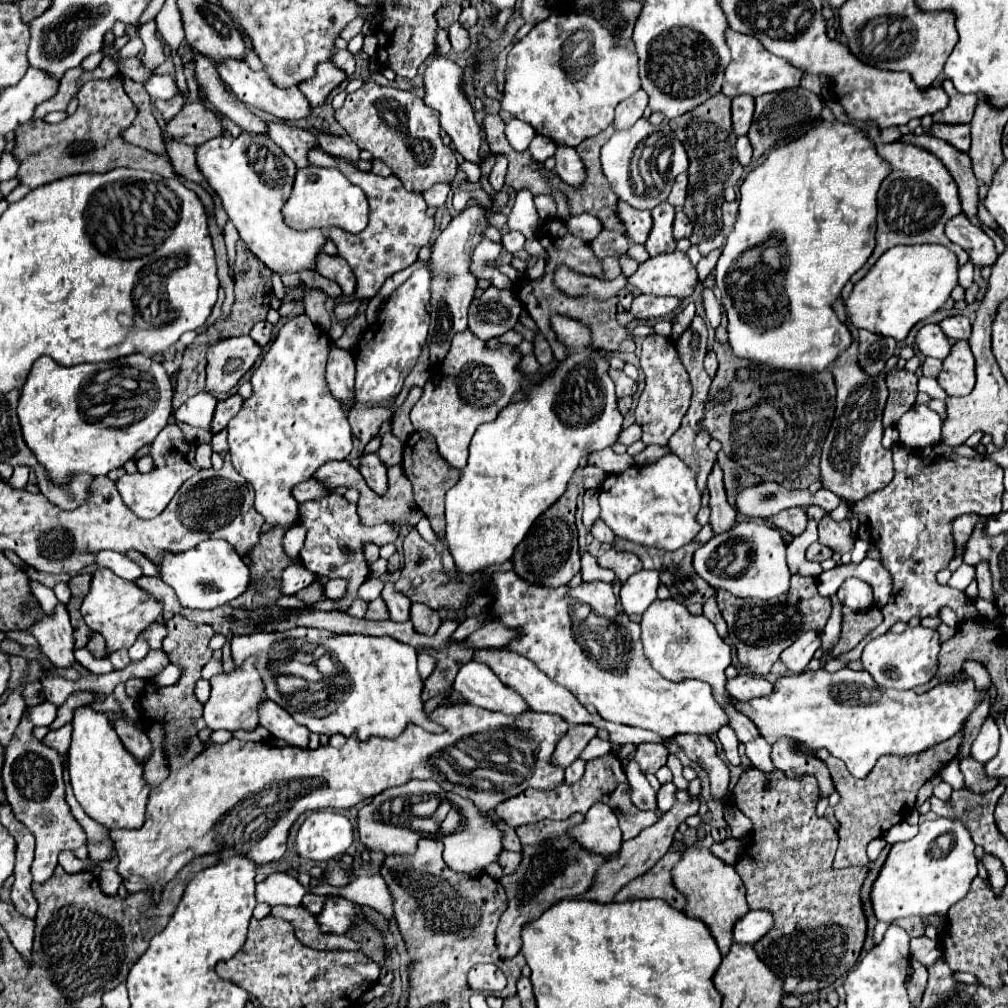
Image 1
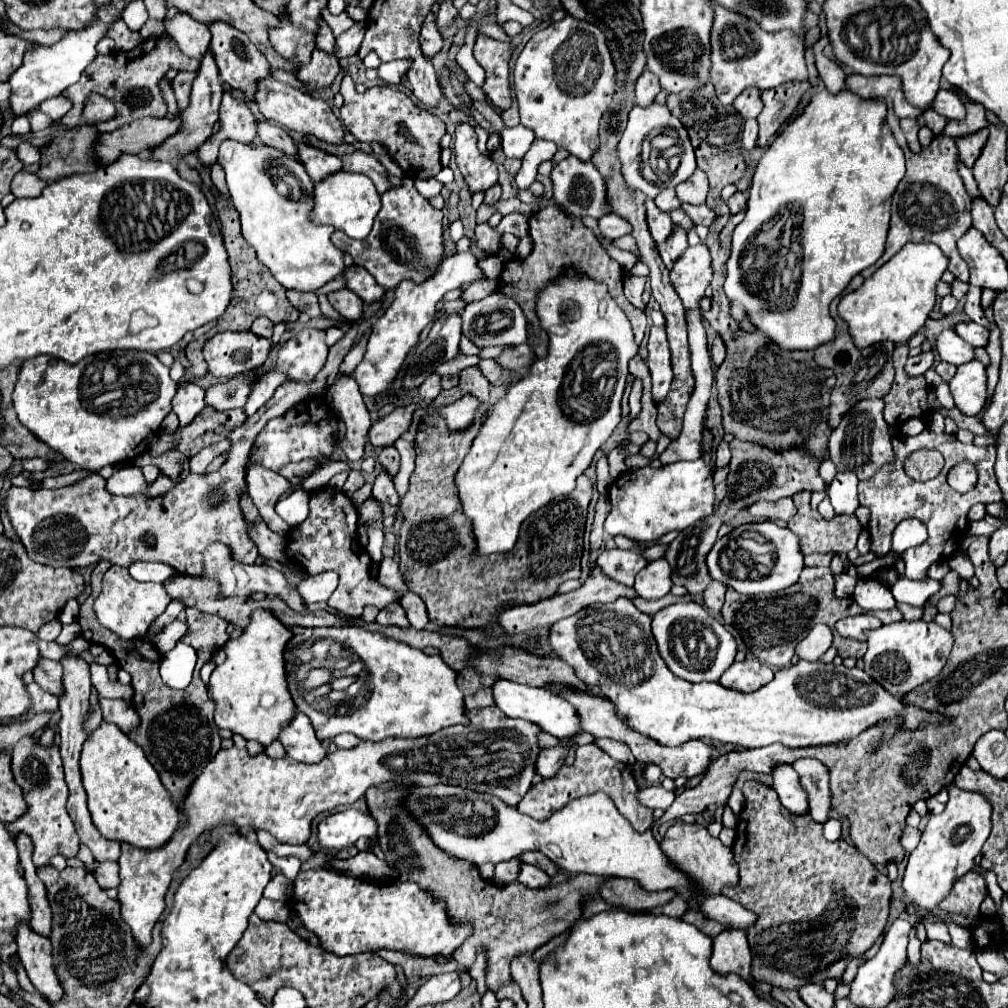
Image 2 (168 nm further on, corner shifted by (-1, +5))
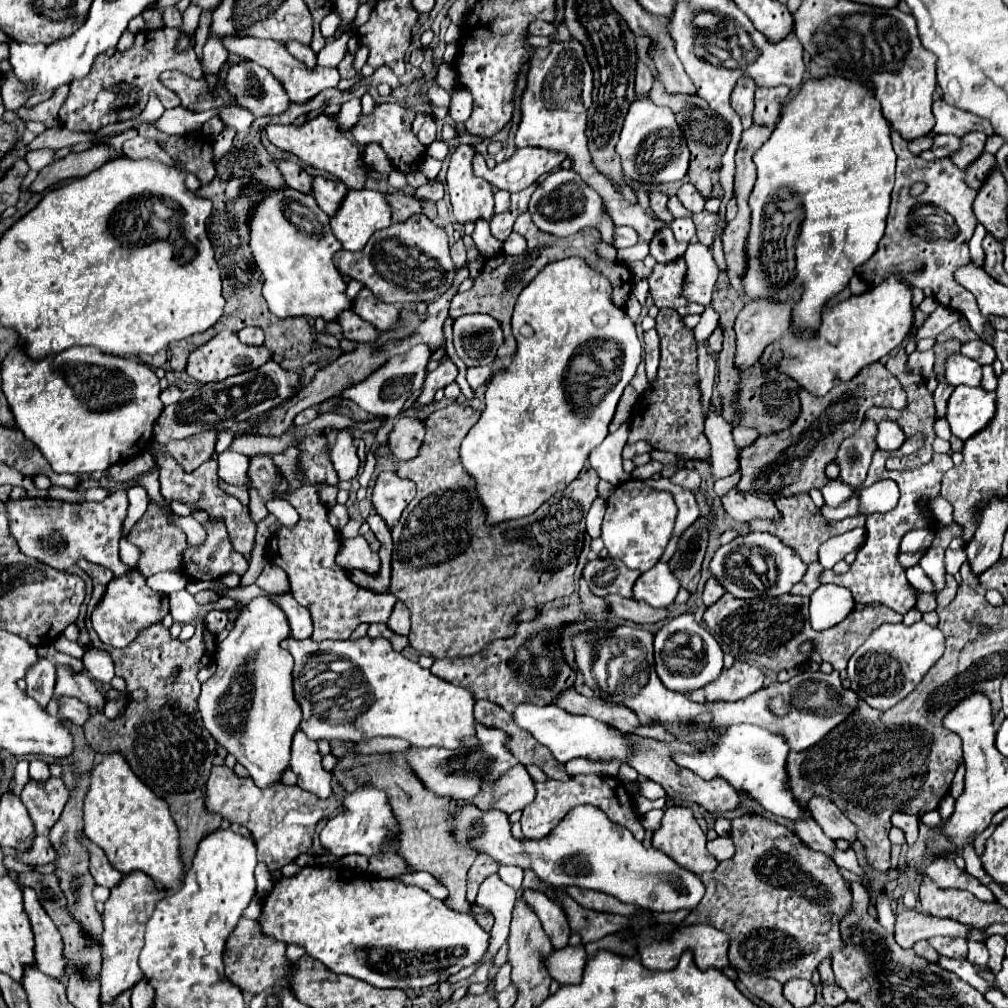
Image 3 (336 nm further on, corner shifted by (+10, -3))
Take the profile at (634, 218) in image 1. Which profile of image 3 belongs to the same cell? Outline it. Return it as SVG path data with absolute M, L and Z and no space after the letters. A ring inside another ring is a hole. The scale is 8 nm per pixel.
M664 228L650 242L650 254L660 264L666 264L666 262L674 262L674 258L682 258L684 252L686 252L686 246L688 244L676 242L676 238L674 238L674 234L672 234L670 228Z

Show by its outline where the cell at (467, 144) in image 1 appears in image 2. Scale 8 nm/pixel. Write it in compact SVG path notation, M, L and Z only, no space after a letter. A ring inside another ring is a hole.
M459 122L453 136L453 152L457 158L457 166L465 176L471 192L491 188L497 182L497 166L489 156L479 152L475 128L467 122Z

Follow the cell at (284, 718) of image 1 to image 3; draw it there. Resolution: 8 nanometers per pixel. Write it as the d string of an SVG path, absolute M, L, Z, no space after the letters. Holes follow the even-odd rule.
M298 730L294 734L290 768L298 776L298 786L302 790L308 790L322 800L330 798L330 794L332 794L332 786L330 786L332 774L322 768L318 744L314 740L310 740L302 730Z

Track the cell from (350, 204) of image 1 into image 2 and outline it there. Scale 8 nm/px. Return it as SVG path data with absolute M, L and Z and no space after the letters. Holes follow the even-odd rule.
M339 170L339 172L335 172L315 184L313 210L309 212L309 220L313 224L331 224L337 230L343 230L349 238L363 240L369 236L379 208L381 208L379 192L375 190L373 182L367 176Z

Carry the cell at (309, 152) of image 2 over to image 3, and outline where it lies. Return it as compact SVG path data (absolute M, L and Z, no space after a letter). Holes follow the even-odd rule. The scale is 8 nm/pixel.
M320 176L314 178L314 198L328 216L334 216L338 212L338 206L342 204L342 198L346 194L348 194L348 188L342 182L326 180Z

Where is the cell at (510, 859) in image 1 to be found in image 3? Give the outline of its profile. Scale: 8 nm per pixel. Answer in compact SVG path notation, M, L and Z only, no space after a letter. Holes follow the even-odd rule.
M524 890L524 898L532 906L532 910L538 914L538 918L542 920L542 926L544 926L552 946L564 948L570 938L570 926L566 922L564 912L560 910L560 906L536 890Z

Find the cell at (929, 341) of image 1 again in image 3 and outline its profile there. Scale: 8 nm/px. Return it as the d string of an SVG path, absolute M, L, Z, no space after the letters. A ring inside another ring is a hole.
M954 354L946 362L946 380L952 386L982 386L982 366L972 358Z

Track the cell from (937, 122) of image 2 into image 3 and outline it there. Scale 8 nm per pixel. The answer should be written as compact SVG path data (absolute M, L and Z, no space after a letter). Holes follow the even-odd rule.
M938 134L934 136L934 156L936 158L950 158L954 152L958 152L958 146L960 146L960 138L958 136L944 136L944 134Z

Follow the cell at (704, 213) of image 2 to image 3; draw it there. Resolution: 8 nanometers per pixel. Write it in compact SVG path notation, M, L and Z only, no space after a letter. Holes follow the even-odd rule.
M700 212L700 214L692 214L692 220L696 224L696 236L702 244L706 246L712 246L714 242L714 236L720 232L724 232L726 228L726 220L720 220L718 214L712 214L712 212Z

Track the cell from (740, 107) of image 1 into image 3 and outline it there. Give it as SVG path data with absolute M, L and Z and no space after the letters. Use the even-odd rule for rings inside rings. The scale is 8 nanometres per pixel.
M740 78L734 92L732 92L732 108L740 114L740 116L746 116L746 114L752 114L754 110L754 90L756 90L756 84L752 78Z

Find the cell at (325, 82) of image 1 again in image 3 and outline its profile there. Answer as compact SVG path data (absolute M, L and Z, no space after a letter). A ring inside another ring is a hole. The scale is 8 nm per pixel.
M286 42L286 50L290 50L290 54L304 62L308 68L316 66L316 54L312 52L310 46L302 46L300 42Z

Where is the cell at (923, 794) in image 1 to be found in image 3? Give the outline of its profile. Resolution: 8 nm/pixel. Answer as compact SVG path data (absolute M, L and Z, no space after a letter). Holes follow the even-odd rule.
M896 812L896 814L892 814L892 826L904 830L908 846L912 846L916 842L916 838L918 838L918 818L916 816L910 816L910 814L904 814L904 812Z

